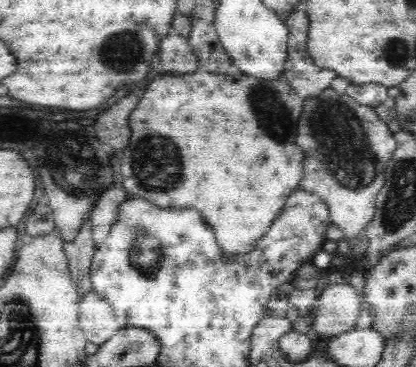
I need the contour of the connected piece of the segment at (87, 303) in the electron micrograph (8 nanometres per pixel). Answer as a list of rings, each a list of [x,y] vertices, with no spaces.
[[[96,293],[83,294],[79,304],[79,324],[88,342],[104,344],[122,328],[113,308]]]

